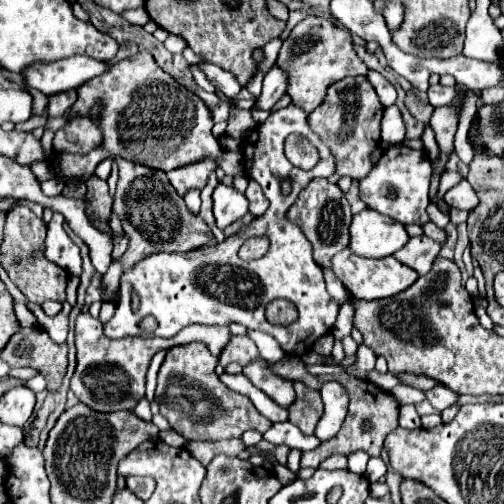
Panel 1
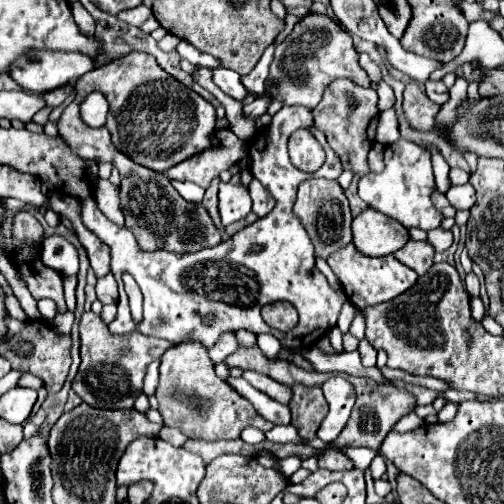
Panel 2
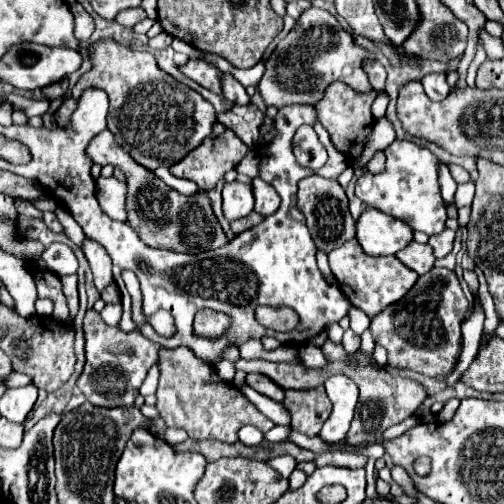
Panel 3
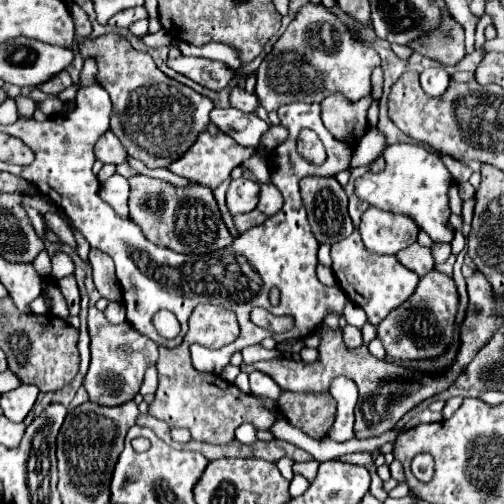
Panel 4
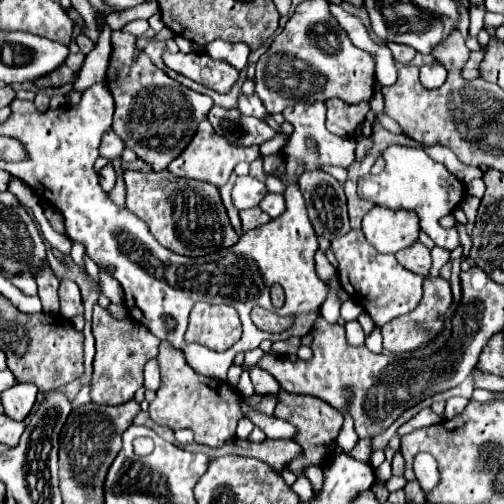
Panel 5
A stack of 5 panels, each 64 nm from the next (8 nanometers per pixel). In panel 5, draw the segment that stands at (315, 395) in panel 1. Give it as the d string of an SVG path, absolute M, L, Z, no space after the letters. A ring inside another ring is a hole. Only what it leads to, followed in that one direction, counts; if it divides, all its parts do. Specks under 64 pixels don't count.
M280 390L278 392L278 406L276 406L274 416L294 424L296 430L298 430L296 442L304 448L304 454L288 464L288 468L296 476L302 476L302 470L306 466L310 466L310 464L324 464L324 462L328 462L330 456L326 452L326 446L334 442L336 432L340 430L340 420L342 420L342 414L336 408L332 408L330 404L326 404L324 400L320 400L316 396L302 396L302 394L290 394L290 392Z

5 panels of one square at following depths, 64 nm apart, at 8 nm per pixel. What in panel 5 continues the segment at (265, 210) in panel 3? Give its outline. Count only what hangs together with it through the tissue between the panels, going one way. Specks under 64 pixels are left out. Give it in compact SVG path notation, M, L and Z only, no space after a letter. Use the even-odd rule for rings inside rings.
M268 192L266 196L264 196L264 200L260 202L260 208L268 214L268 216L272 216L272 218L276 218L276 216L280 216L282 212L284 212L284 196L282 194L274 194L274 192Z

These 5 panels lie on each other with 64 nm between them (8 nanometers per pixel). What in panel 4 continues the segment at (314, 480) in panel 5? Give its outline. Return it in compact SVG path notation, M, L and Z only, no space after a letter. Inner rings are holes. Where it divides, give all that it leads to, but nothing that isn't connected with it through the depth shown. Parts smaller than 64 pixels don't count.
M312 460L304 463L294 463L292 469L293 472L296 472L296 474L302 474L304 478L306 478L309 482L312 482L312 480L316 477L319 465L319 462Z

